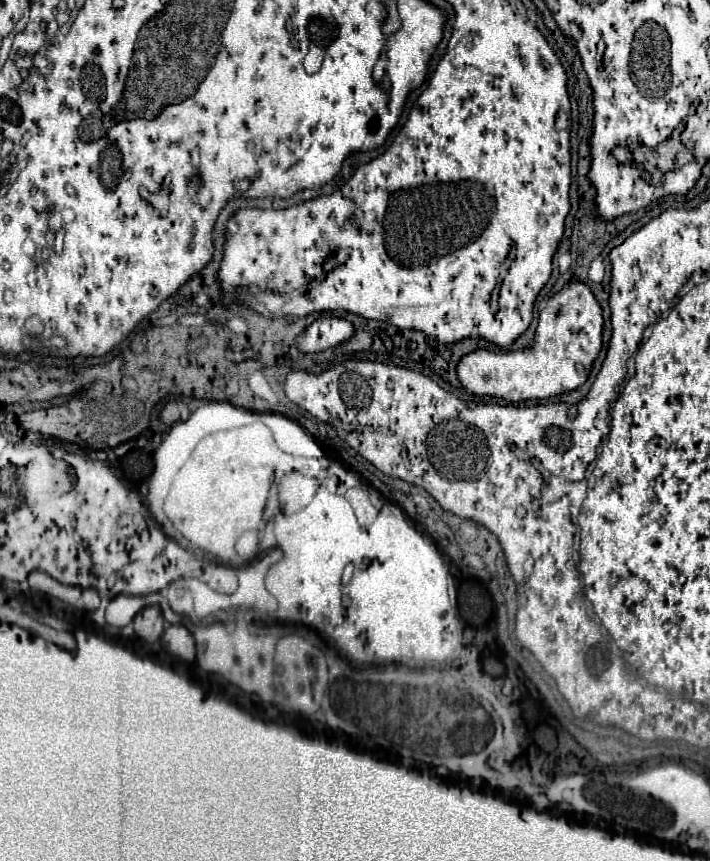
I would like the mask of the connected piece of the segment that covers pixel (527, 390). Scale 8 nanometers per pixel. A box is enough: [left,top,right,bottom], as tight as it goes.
[457,282,603,402]

